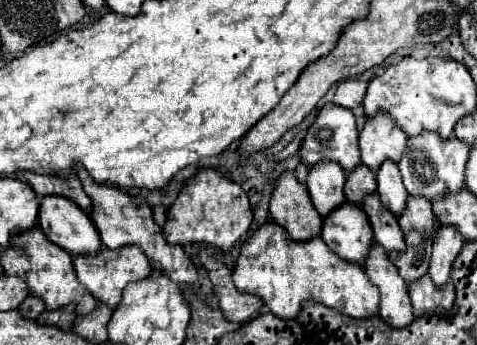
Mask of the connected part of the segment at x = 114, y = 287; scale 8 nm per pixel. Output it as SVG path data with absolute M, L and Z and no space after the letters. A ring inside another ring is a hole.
M102 246L95 255L77 255L74 258L74 268L78 274L78 280L92 292L92 296L100 302L106 302L110 308L116 308L122 298L122 288L126 288L132 280L142 280L150 276L152 266L148 262L148 256L140 246L122 246L118 250L111 250Z

